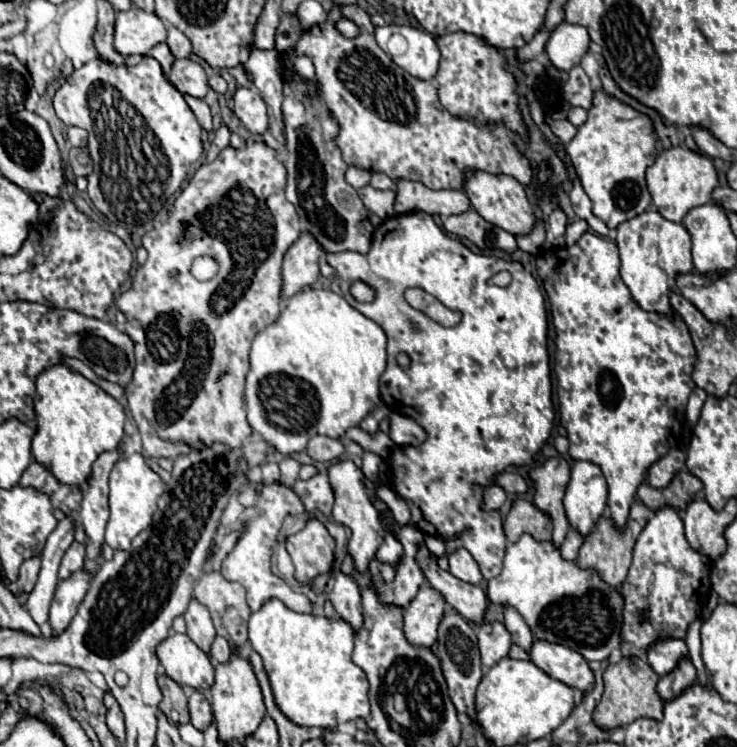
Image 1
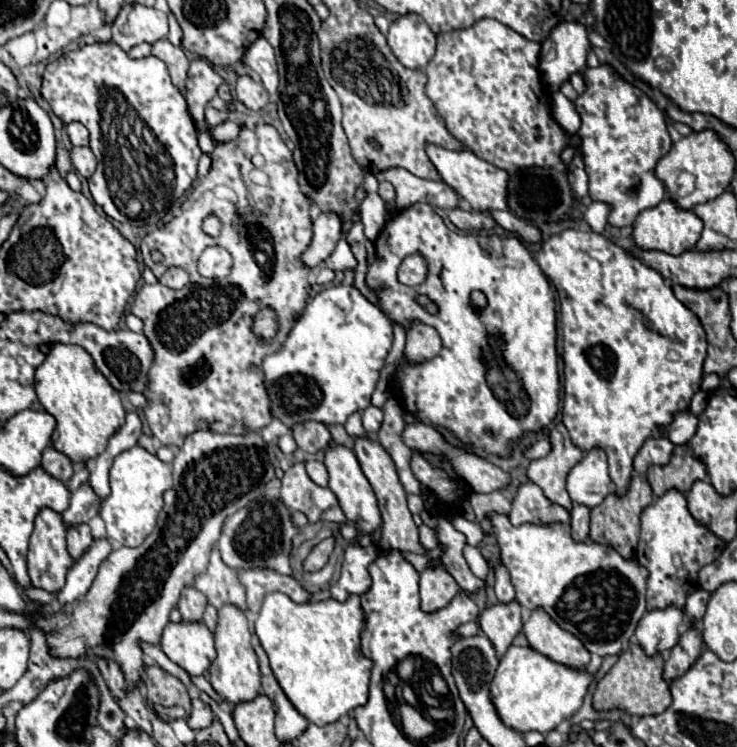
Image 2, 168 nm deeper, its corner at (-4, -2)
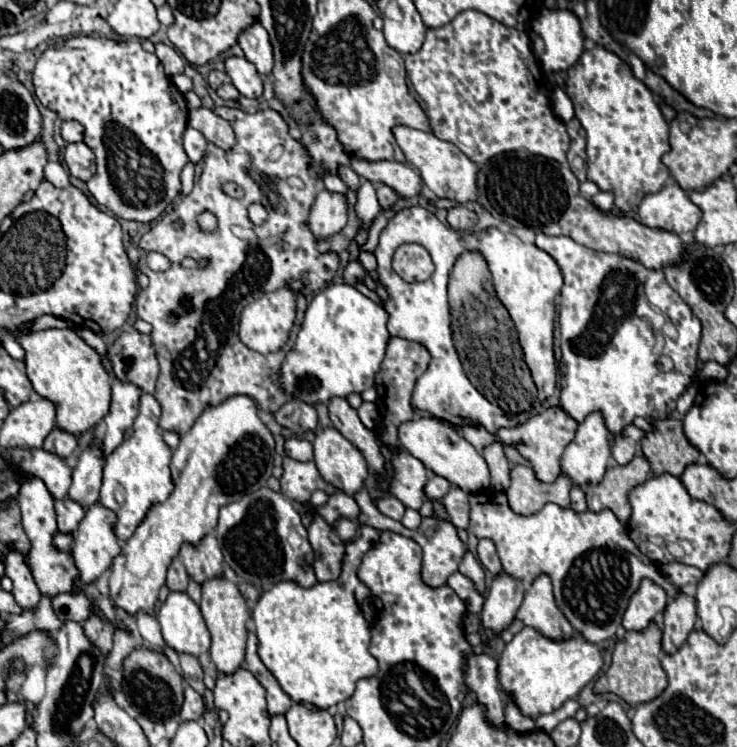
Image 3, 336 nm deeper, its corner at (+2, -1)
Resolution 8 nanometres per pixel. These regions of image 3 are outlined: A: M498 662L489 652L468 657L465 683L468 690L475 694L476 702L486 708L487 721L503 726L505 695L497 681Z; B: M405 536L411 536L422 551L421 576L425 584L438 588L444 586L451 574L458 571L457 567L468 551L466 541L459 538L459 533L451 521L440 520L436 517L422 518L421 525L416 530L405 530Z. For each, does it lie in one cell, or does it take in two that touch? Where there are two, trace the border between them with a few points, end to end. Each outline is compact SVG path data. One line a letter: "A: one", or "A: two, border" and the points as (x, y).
A: one
B: one

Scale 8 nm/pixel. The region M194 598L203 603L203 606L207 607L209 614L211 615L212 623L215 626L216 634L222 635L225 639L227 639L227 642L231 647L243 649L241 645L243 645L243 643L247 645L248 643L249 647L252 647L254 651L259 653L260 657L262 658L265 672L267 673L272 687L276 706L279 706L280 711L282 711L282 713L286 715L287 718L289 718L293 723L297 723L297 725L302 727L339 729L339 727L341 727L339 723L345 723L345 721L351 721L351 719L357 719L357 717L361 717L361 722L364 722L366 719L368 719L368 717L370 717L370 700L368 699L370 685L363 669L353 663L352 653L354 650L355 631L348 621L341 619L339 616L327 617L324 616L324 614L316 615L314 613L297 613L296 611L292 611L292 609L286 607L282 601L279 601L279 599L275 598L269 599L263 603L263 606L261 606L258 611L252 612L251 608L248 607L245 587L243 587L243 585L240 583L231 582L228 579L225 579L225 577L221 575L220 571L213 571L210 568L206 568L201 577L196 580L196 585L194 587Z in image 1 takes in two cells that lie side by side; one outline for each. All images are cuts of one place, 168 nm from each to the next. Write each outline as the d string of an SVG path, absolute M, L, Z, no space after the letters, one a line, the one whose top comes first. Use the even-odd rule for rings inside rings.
M206 568L200 578L196 580L194 598L207 607L216 634L222 635L231 647L243 649L241 645L248 643L248 621L252 615L248 607L246 589L240 583L231 582L221 575L220 571Z
M269 599L258 611L252 612L248 621L248 645L252 647L254 651L259 653L262 658L265 672L267 673L270 681L276 706L279 706L280 711L287 716L293 723L297 723L302 727L321 727L324 729L339 729L341 725L339 723L345 723L345 721L351 721L351 719L357 719L361 717L361 722L364 722L370 717L370 700L368 699L369 683L367 676L365 676L363 669L353 663L352 653L354 650L354 635L355 631L353 627L341 619L339 616L327 617L324 614L316 615L314 613L297 613L286 607L279 599Z

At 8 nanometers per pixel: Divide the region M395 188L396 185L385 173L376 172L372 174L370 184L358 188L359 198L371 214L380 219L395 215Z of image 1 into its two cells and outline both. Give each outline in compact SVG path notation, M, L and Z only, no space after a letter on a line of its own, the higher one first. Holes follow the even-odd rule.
M380 172L372 174L370 184L371 187L374 187L374 189L379 189L382 191L394 190L396 188L396 185L393 180L391 180L391 178L385 175L385 173Z
M368 184L357 190L363 205L371 214L377 215L382 220L396 214L394 211L395 189L382 191L374 189L374 187L371 187L371 184Z

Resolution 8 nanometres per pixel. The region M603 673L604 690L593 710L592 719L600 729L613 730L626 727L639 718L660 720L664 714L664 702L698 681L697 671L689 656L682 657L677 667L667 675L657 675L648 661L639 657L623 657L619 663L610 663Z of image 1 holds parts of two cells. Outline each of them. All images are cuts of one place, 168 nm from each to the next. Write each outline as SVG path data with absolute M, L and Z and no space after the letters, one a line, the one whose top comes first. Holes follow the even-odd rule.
M623 657L619 663L610 663L603 673L604 690L599 703L593 710L592 719L600 729L613 730L614 728L626 727L629 723L639 718L648 718L660 720L664 714L664 701L656 691L656 685L659 682L660 675L651 668L648 661L639 657Z
M685 656L680 659L673 671L660 676L656 691L661 696L661 700L667 702L681 694L681 691L693 685L695 681L698 681L697 671L691 658Z

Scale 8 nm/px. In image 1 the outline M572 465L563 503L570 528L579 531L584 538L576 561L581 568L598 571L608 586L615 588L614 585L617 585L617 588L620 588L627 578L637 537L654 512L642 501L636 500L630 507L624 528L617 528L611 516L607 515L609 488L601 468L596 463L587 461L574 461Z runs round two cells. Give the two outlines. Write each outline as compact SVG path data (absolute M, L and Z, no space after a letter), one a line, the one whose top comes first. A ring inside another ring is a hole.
M574 461L570 471L569 483L565 489L563 503L569 520L570 528L579 531L583 538L589 535L593 530L593 526L597 523L597 519L603 514L607 514L607 499L609 496L608 486L601 472L601 468L596 463L587 461Z
M634 501L630 507L629 517L624 528L617 528L615 522L611 520L611 516L601 515L593 526L591 533L584 537L576 560L578 565L581 568L598 571L604 582L608 583L608 586L615 588L614 585L617 585L617 588L620 588L627 578L637 537L639 537L647 520L652 517L653 513L653 510L649 509L642 501Z

